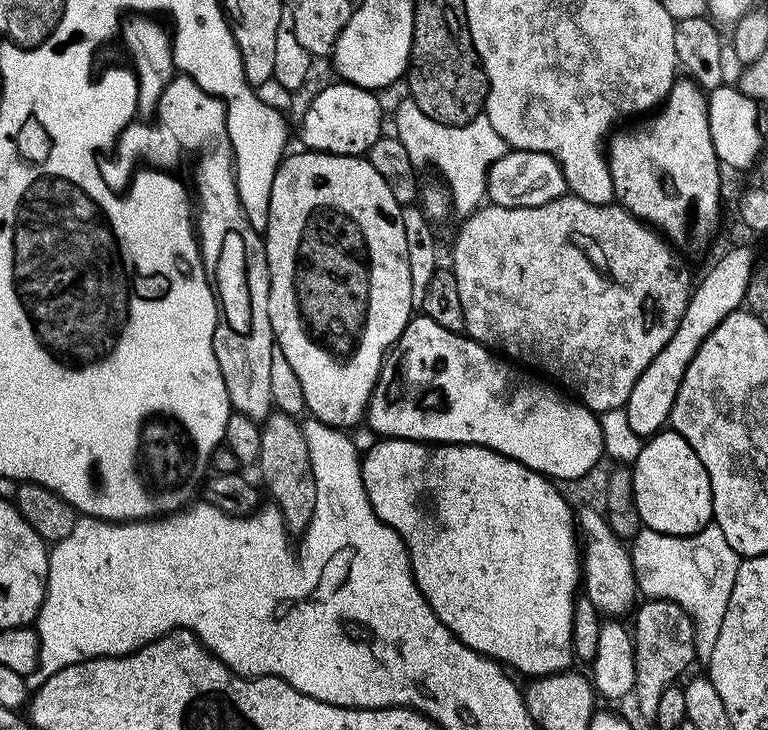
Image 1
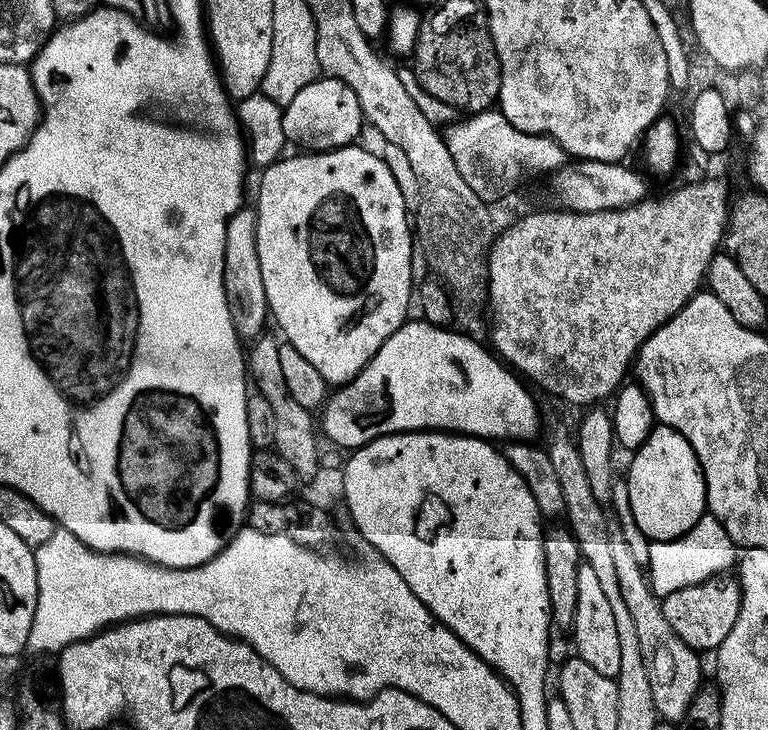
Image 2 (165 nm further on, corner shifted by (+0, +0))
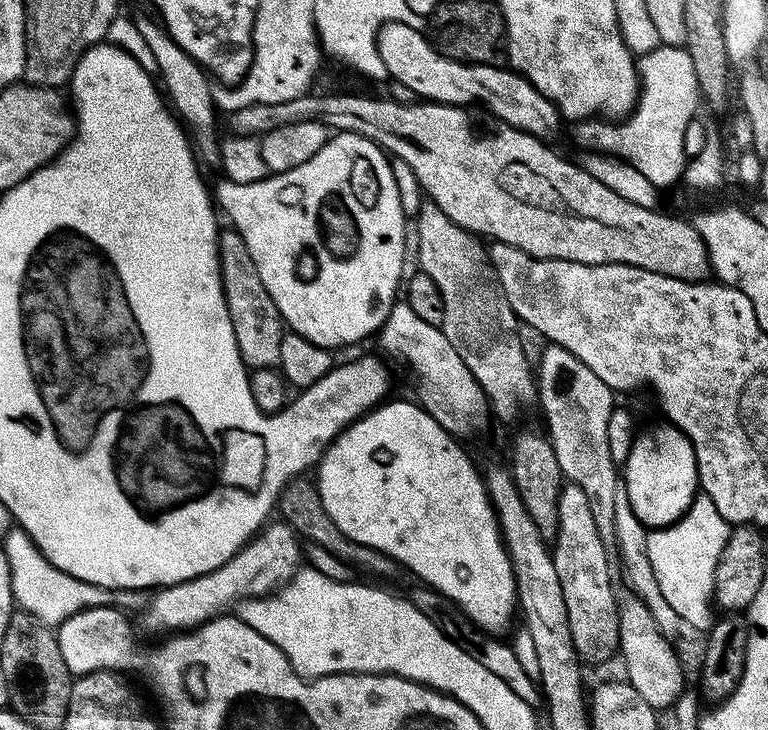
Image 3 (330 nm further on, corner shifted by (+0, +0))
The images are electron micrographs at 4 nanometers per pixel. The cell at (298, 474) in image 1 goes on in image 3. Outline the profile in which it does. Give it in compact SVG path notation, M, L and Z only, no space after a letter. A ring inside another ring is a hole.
M234 230L221 231L218 236L220 246L220 277L224 287L226 306L230 310L230 322L234 326L234 338L245 368L276 368L282 354L282 338L286 331L284 319L280 316L270 290L266 290L250 250L242 242L242 234Z

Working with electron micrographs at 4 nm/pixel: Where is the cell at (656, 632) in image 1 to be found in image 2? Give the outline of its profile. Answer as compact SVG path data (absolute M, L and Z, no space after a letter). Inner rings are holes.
M721 574L698 582L694 586L682 586L682 590L674 590L660 600L660 605L662 614L666 616L666 622L670 622L670 630L674 630L674 634L678 634L678 638L682 638L682 642L686 642L686 646L693 648L696 653L705 654L704 652L710 651L711 648L723 649L726 634L730 634L730 630L734 630L734 622L740 613L741 595L739 579L732 574Z

